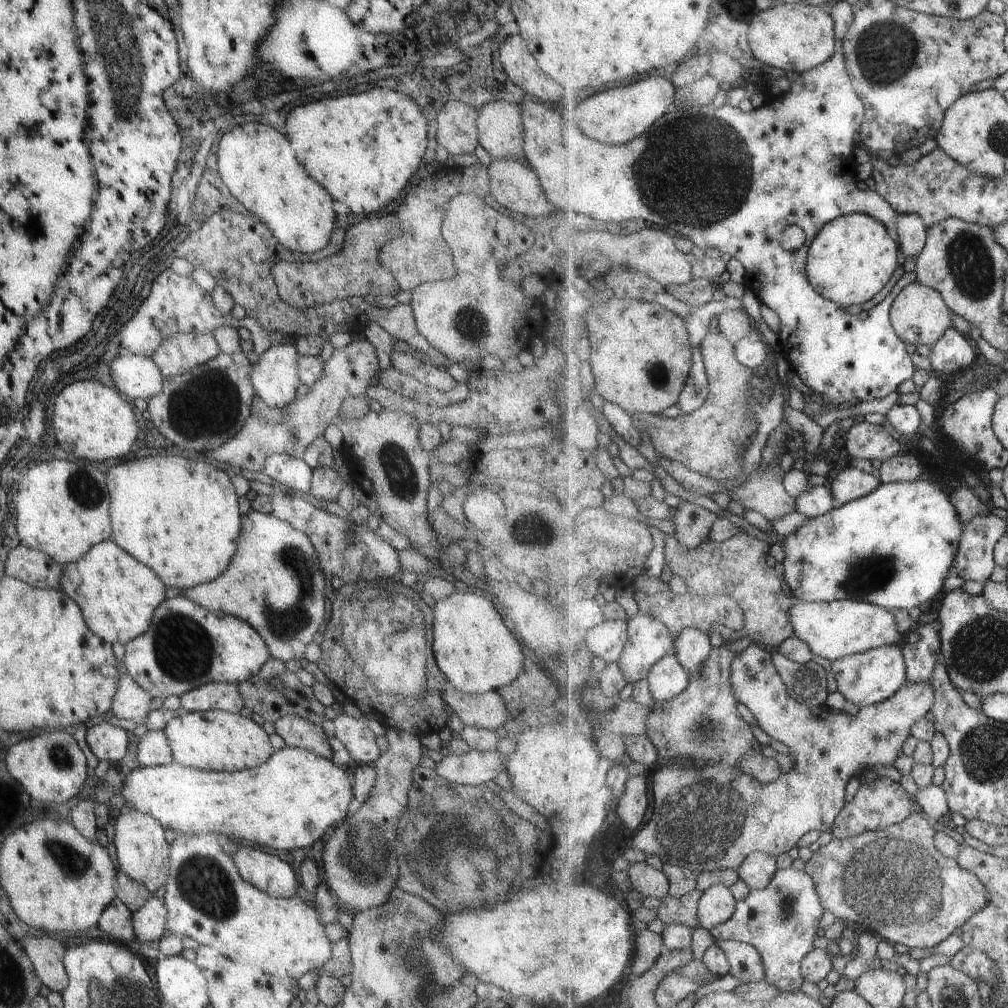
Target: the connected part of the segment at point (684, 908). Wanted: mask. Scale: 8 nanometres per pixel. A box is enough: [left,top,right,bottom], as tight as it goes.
[656,890,702,928]

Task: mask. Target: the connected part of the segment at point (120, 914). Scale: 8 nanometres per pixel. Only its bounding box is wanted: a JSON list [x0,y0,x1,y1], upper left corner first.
[96,896,134,942]

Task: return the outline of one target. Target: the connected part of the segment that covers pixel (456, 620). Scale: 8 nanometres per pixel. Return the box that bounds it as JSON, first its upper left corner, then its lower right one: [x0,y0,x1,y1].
[429,587,525,693]

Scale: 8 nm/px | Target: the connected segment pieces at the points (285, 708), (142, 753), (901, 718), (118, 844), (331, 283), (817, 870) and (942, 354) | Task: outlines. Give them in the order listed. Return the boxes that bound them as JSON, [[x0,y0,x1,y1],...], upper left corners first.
[[236,657,325,725],[136,730,172,767],[633,642,936,873],[114,808,168,893],[270,216,400,310],[805,809,988,950],[927,327,982,375]]

